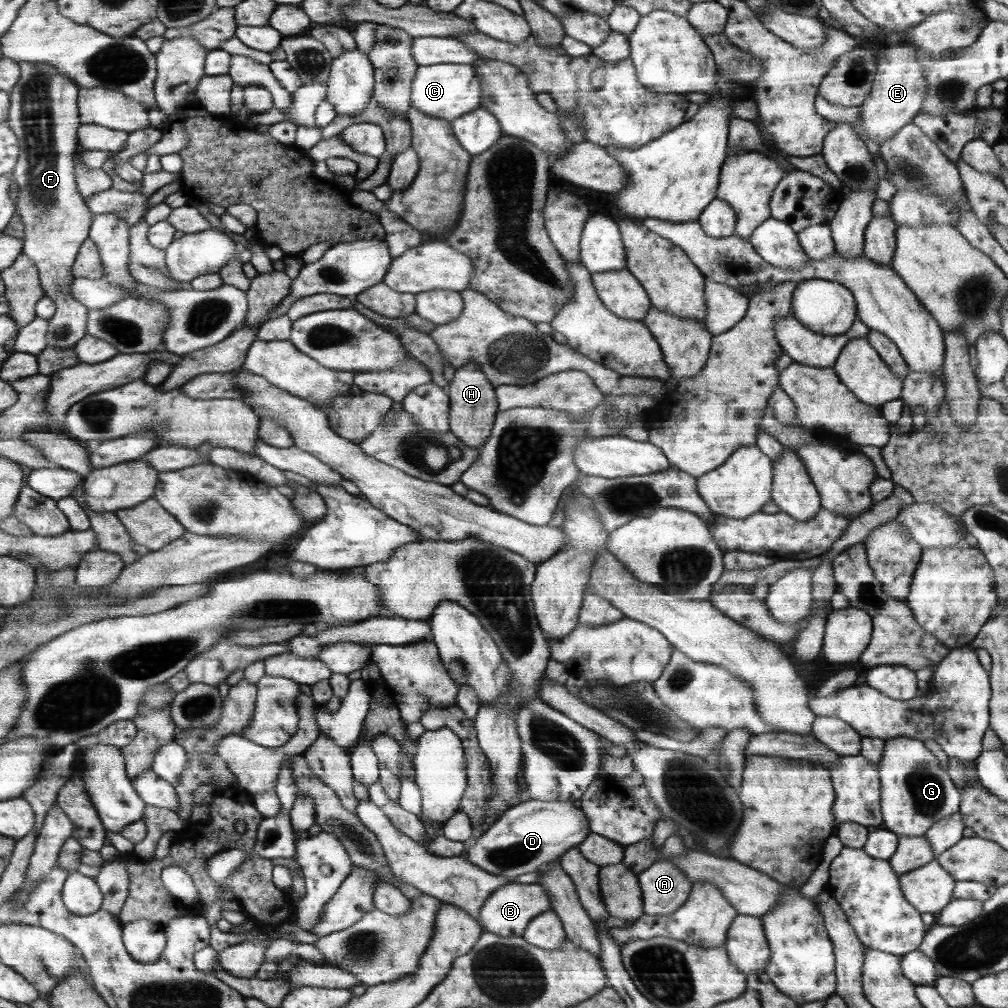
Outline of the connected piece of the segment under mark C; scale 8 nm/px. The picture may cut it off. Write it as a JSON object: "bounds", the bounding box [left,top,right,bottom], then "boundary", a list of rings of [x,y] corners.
{"bounds":[412,64,482,121],"boundary":[[[470,64],[420,66],[412,84],[412,107],[447,121],[456,120],[459,116],[480,107],[482,98],[481,78]]]}

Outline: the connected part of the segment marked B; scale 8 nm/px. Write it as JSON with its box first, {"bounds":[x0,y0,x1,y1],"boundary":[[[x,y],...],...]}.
{"bounds":[478,884,552,937],"boundary":[[[508,884],[494,892],[493,896],[486,900],[480,910],[478,920],[484,931],[511,937],[523,936],[526,927],[534,918],[544,911],[552,910],[552,900],[549,890],[545,886],[534,884]]]}

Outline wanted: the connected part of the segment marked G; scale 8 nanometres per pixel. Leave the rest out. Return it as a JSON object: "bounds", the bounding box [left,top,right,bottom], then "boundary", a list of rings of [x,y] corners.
{"bounds":[876,736,962,836],"boundary":[[[897,736],[884,741],[882,759],[876,762],[880,780],[882,827],[898,836],[926,836],[934,824],[960,810],[962,794],[940,768],[936,756],[920,740]]]}

